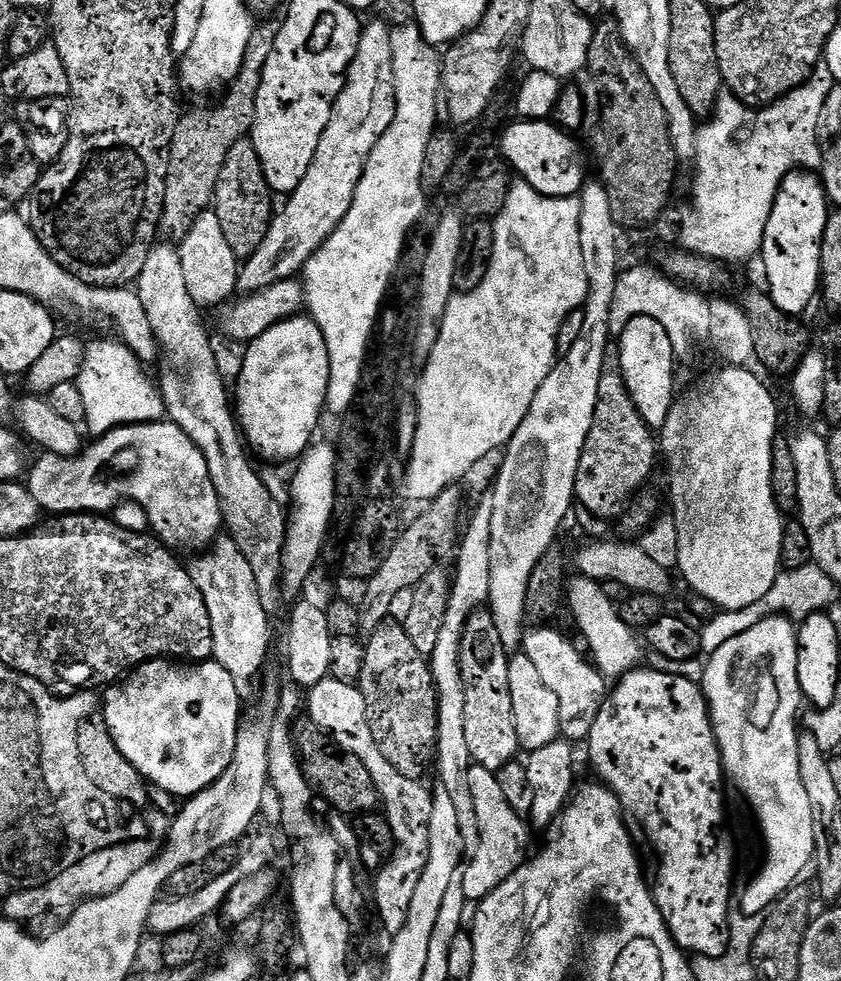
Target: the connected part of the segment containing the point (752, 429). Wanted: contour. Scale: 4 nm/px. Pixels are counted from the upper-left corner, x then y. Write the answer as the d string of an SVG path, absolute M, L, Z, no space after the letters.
M724 366L721 372L705 378L701 384L696 384L684 397L673 403L670 414L666 418L664 427L658 432L658 448L662 453L662 460L668 463L668 488L672 491L672 508L670 514L676 520L678 530L678 572L684 575L684 580L700 596L705 596L712 604L717 604L717 609L733 612L742 610L754 602L758 602L774 586L777 576L782 571L780 563L780 551L782 550L782 538L784 537L785 517L780 508L774 502L772 493L772 443L776 441L778 429L776 429L776 400L772 392L755 376L747 367Z

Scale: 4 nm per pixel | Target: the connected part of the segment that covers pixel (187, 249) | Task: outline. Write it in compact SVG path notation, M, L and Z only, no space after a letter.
M204 211L196 219L194 226L190 226L190 234L179 241L178 247L182 258L182 274L186 278L186 290L190 290L190 298L194 298L201 309L212 308L215 304L230 299L232 291L237 291L242 264L226 242L214 211Z

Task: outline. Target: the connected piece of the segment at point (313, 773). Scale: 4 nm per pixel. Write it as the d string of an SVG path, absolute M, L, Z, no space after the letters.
M300 718L293 724L292 745L296 747L296 757L300 760L304 779L319 799L321 796L330 807L336 808L332 810L340 814L367 814L377 811L376 803L381 803L382 792L379 792L381 789L374 782L370 770L362 766L358 757L338 746L311 718Z

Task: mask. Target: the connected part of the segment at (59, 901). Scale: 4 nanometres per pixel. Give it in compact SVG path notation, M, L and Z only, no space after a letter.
M152 838L142 840L125 840L122 844L115 844L106 850L98 850L94 854L86 854L74 866L61 868L60 872L50 882L33 888L18 888L3 900L3 919L13 920L15 924L28 926L31 920L40 920L47 912L55 908L72 910L86 900L97 900L106 894L114 894L118 886L123 886L138 870L142 870L158 855L158 844Z

